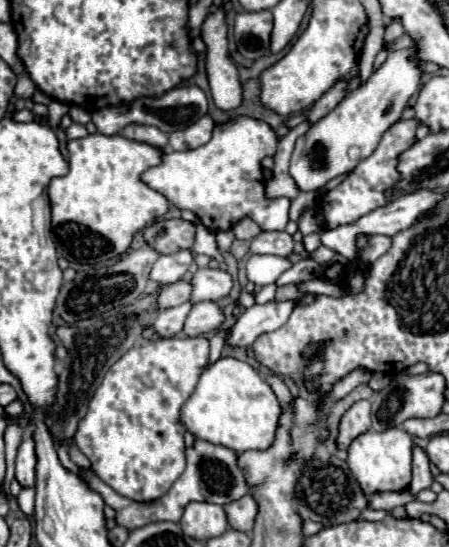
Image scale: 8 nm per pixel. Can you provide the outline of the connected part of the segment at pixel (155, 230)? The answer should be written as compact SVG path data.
M157 220L143 230L143 236L151 248L161 254L175 254L187 250L195 242L195 226L187 220Z

